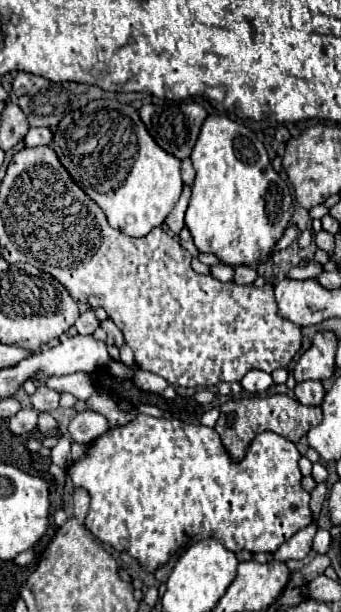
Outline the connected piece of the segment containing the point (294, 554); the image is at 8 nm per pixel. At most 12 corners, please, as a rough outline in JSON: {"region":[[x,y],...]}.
{"region":[[317,521],[299,529],[275,551],[277,561],[303,559],[311,551]]}

